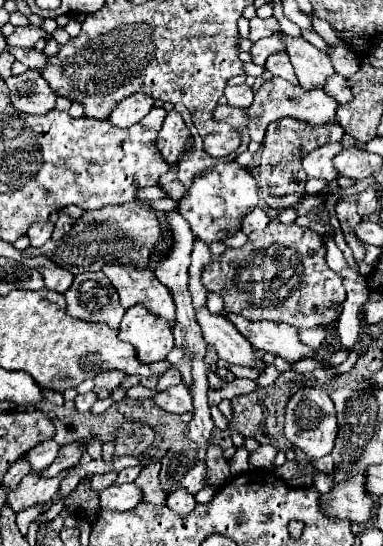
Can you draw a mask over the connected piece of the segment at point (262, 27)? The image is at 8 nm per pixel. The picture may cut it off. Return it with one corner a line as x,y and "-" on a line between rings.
254,17
254,19
250,19
250,41
256,43
262,37
270,37
278,29
280,29
280,25
278,25
278,21
274,17
268,17
268,19

